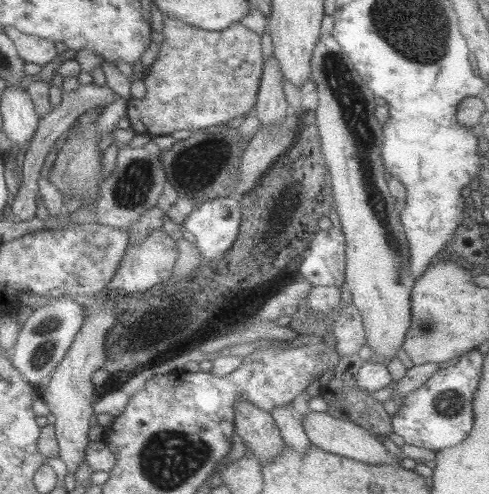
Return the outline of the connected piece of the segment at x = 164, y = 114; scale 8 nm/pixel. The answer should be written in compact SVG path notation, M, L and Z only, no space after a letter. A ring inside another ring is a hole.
M166 15L159 37L158 57L151 68L144 72L142 79L146 96L128 100L127 117L131 129L152 137L171 135L172 132L181 130L194 132L224 125L235 118L253 113L266 62L262 55L261 35L238 21L224 30L207 31Z

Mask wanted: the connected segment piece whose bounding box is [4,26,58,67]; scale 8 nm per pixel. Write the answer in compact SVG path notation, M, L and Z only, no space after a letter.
M5 26L6 33L14 42L18 55L25 63L48 65L58 56L56 46L50 39L24 34L14 26Z

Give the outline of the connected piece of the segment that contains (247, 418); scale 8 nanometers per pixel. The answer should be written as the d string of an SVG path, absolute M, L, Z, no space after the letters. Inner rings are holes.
M246 398L236 400L234 422L236 434L260 464L276 458L286 445L271 412L260 410Z

